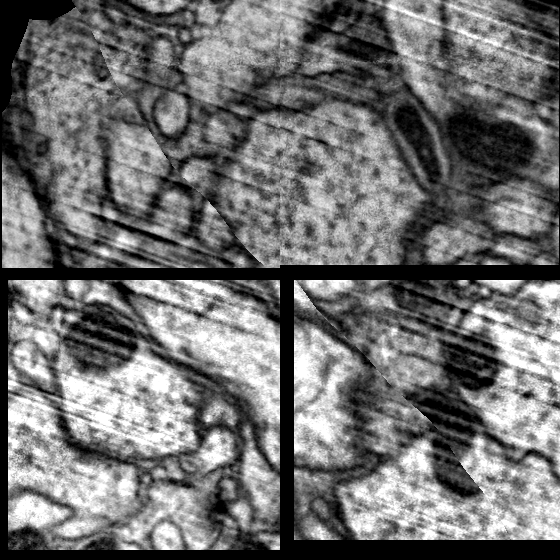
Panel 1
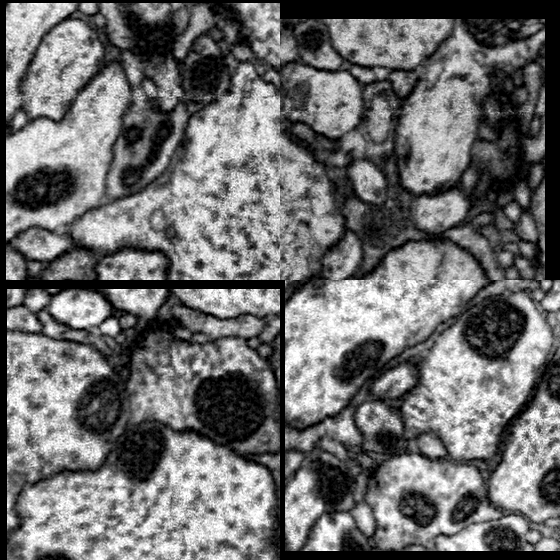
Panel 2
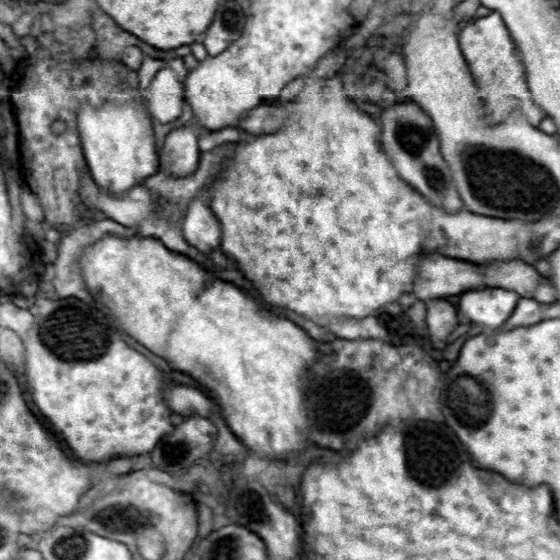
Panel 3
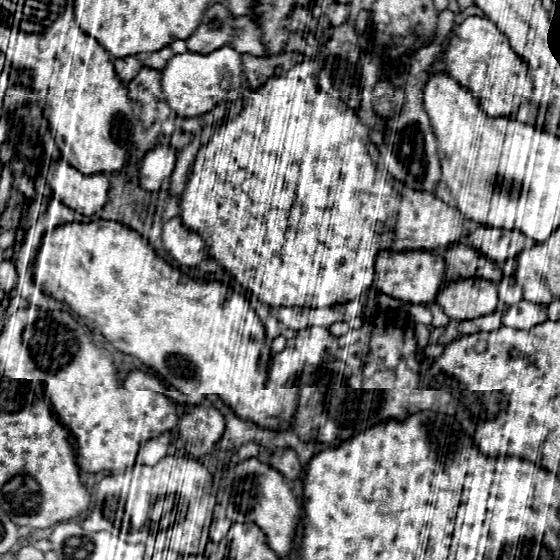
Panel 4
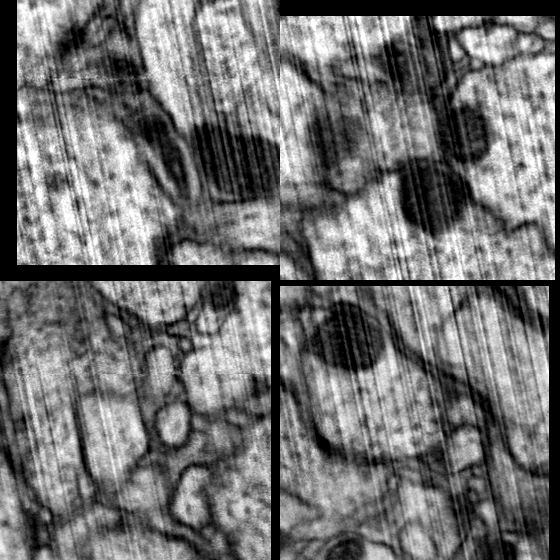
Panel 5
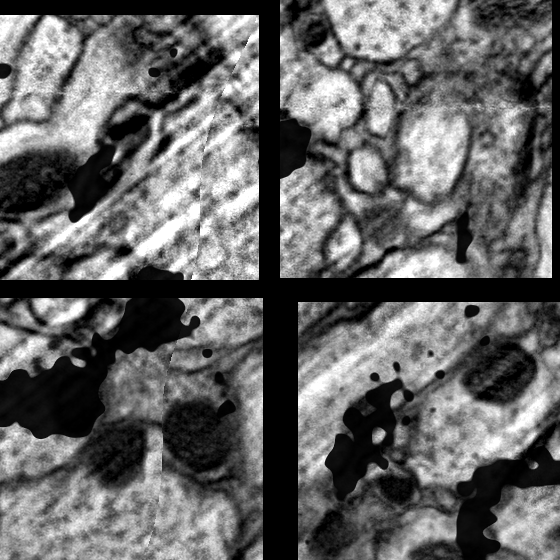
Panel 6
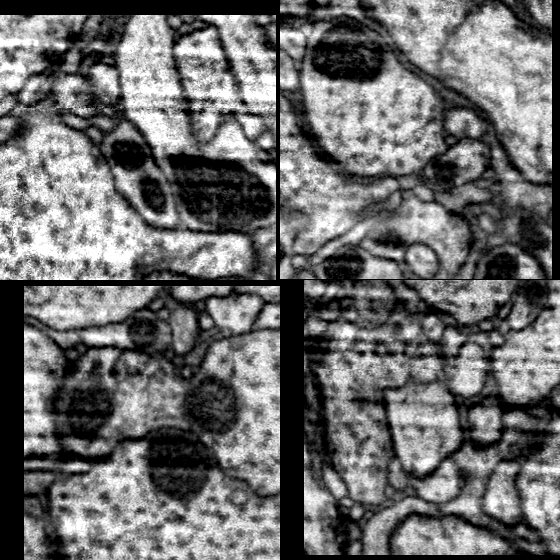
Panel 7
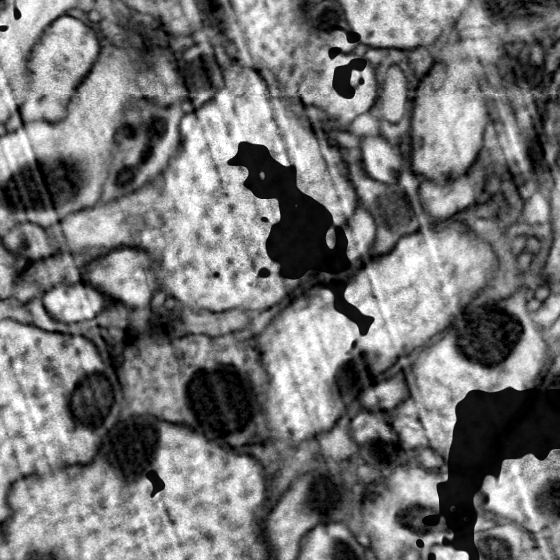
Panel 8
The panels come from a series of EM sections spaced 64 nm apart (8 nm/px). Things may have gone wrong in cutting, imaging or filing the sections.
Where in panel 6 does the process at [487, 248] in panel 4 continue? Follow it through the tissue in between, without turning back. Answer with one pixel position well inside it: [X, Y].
[8, 239]

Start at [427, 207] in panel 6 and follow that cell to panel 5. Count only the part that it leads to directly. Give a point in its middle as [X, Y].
[147, 489]

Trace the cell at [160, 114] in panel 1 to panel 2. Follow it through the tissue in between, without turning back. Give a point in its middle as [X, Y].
[369, 185]

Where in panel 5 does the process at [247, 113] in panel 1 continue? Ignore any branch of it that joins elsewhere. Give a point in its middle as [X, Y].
[237, 417]

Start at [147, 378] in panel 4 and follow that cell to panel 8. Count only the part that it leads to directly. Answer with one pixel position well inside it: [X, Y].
[385, 396]

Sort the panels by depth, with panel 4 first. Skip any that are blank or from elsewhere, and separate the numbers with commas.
4, 2, 8, 6, 3, 7, 5, 1

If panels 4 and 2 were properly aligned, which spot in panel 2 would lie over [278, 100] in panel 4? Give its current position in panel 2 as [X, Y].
[269, 101]

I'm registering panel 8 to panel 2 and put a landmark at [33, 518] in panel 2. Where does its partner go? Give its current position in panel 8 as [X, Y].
[26, 509]

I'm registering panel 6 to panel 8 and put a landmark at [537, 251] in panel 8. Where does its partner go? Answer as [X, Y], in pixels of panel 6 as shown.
[524, 265]

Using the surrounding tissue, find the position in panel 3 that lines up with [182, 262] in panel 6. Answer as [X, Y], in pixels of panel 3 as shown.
[360, 264]

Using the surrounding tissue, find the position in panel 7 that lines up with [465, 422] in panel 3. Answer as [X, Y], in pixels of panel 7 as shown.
[209, 427]

